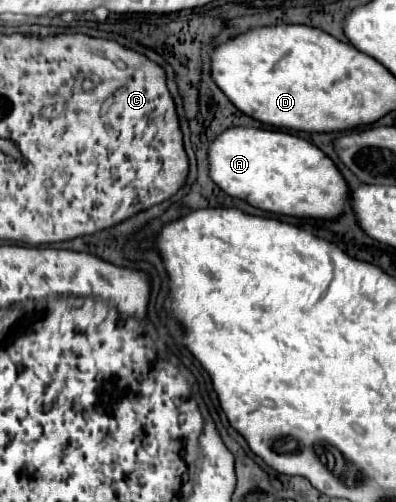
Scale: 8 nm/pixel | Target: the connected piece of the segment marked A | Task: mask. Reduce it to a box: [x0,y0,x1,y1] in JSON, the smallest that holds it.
[209,129,351,221]

